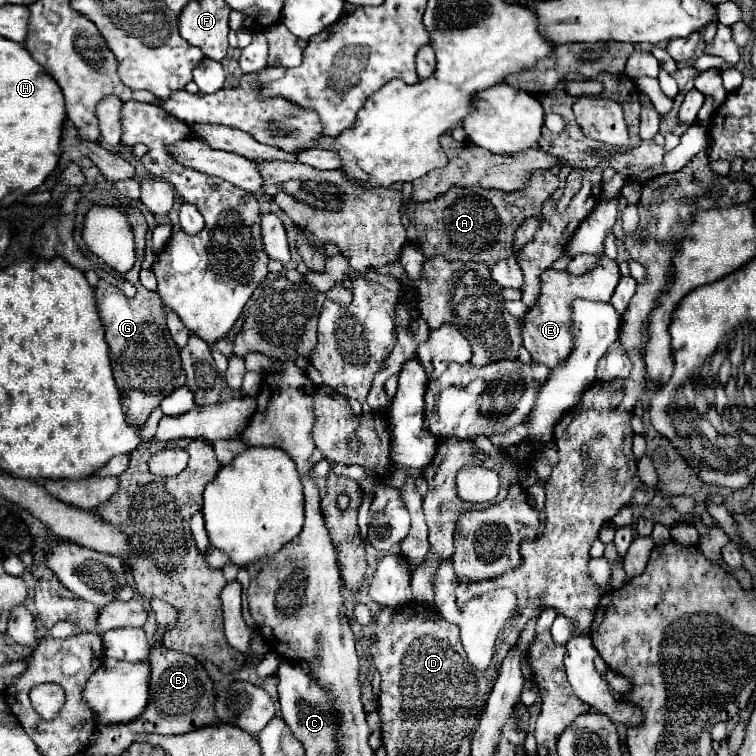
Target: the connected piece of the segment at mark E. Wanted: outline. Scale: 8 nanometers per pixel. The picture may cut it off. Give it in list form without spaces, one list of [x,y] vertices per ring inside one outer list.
[[[601,257],[599,265],[583,273],[579,277],[571,277],[567,269],[555,271],[547,269],[541,275],[541,297],[535,307],[527,311],[523,321],[523,347],[531,353],[535,363],[547,365],[549,369],[555,369],[567,361],[567,353],[571,353],[571,345],[575,345],[571,337],[571,301],[575,299],[591,299],[591,301],[609,302],[611,295],[615,293],[615,287],[619,283],[619,263],[609,257]]]

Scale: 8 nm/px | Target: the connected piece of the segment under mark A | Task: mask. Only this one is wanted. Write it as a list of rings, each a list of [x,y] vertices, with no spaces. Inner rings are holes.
[[[535,171],[531,181],[513,193],[503,193],[499,189],[483,189],[483,187],[451,187],[447,193],[439,195],[433,201],[415,203],[411,211],[411,221],[417,229],[417,239],[423,247],[427,259],[431,257],[447,257],[449,261],[483,261],[485,265],[493,265],[499,259],[505,259],[513,253],[513,235],[521,227],[521,223],[529,217],[535,217],[543,203],[555,193],[559,187],[559,177],[551,171]]]

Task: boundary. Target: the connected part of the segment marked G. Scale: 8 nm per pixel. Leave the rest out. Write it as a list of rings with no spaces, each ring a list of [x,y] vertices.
[[[135,210],[130,223],[135,237],[137,251],[137,263],[124,274],[124,278],[137,288],[137,297],[127,299],[117,287],[113,285],[97,285],[95,297],[99,315],[105,327],[105,339],[109,343],[109,353],[113,357],[113,375],[119,391],[123,397],[123,409],[127,415],[127,421],[131,425],[141,427],[143,421],[147,421],[149,413],[161,403],[165,395],[175,391],[177,387],[185,385],[185,373],[181,369],[179,349],[175,341],[169,335],[169,329],[165,325],[165,311],[163,303],[157,291],[149,291],[140,284],[139,272],[145,248],[145,235],[147,223],[144,216]]]

